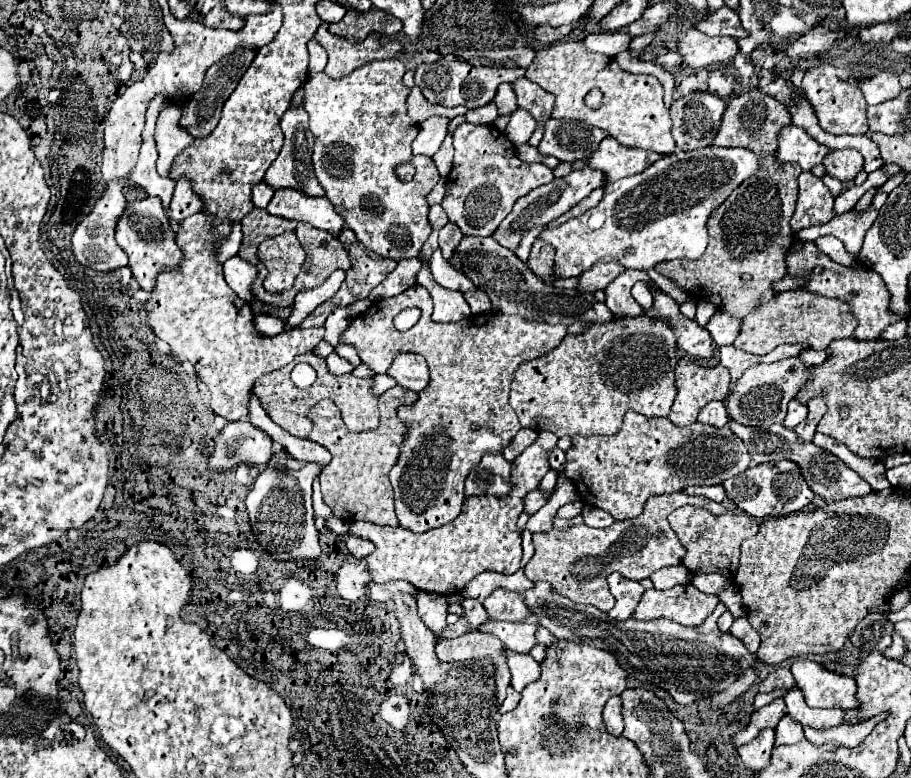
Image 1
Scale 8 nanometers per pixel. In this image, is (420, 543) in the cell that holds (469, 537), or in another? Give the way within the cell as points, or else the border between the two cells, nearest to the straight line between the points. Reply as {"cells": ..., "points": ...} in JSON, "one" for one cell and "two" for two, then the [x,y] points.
{"cells":"one","points":[[426,549]]}

